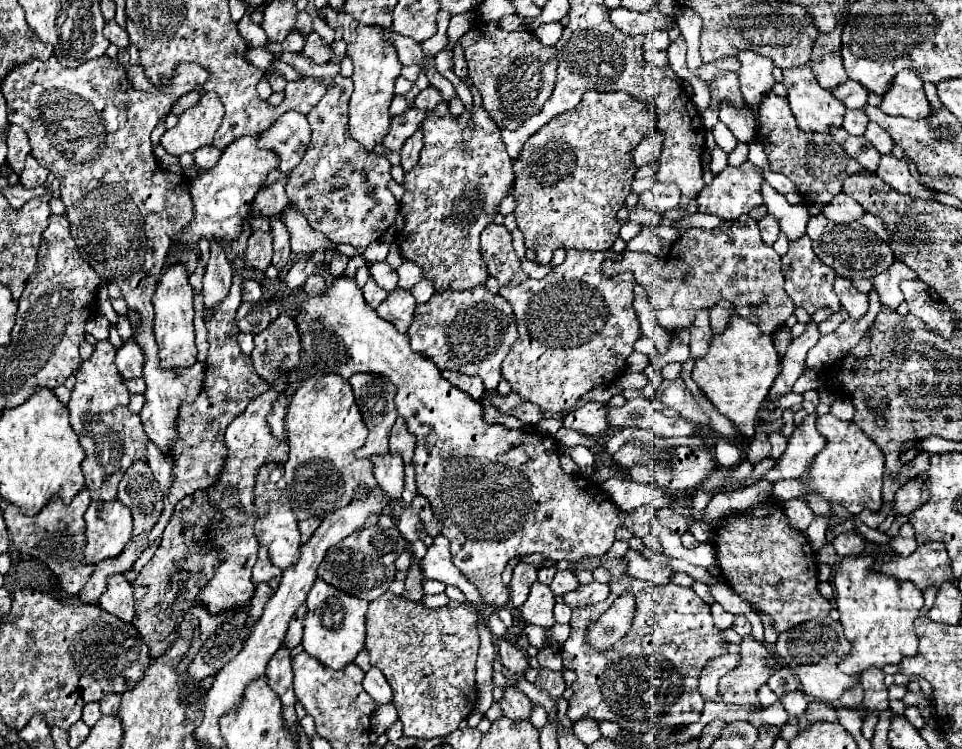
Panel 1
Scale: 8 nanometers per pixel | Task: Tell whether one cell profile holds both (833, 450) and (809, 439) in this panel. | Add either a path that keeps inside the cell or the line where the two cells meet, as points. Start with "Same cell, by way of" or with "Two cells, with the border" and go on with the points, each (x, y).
Two cells, with the border (811, 466), (818, 451), (823, 449), (826, 444), (826, 438), (817, 430), (817, 417)

